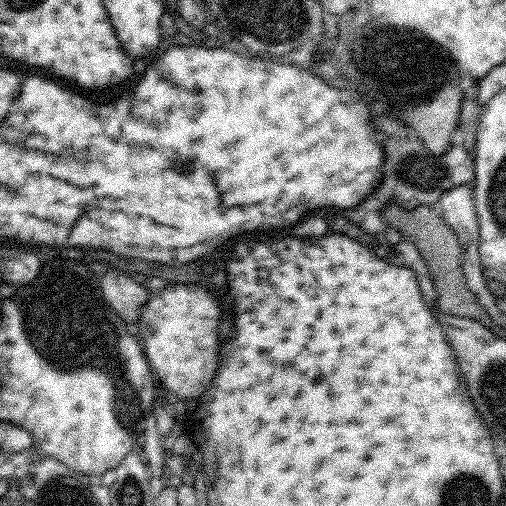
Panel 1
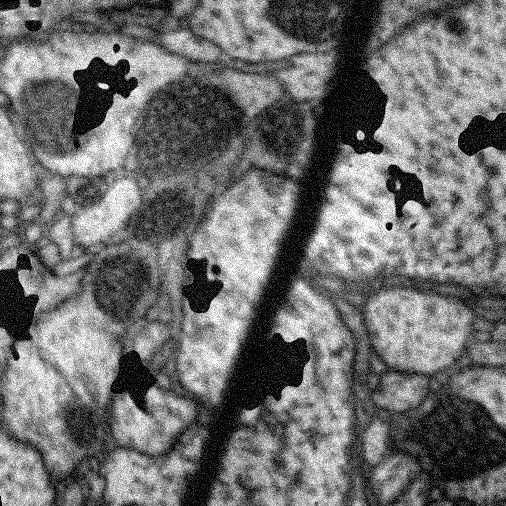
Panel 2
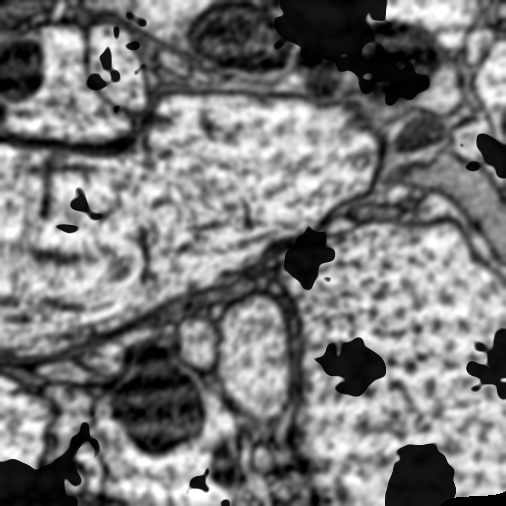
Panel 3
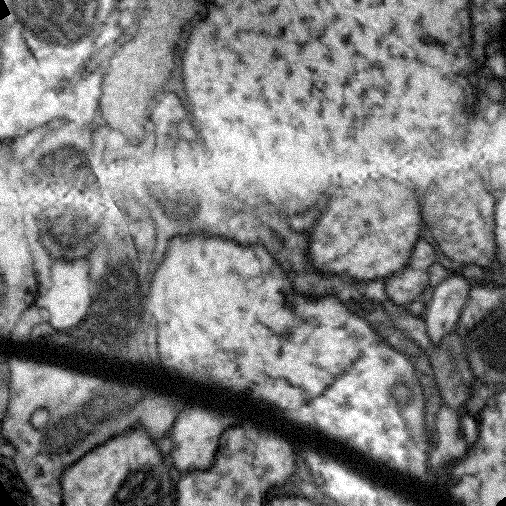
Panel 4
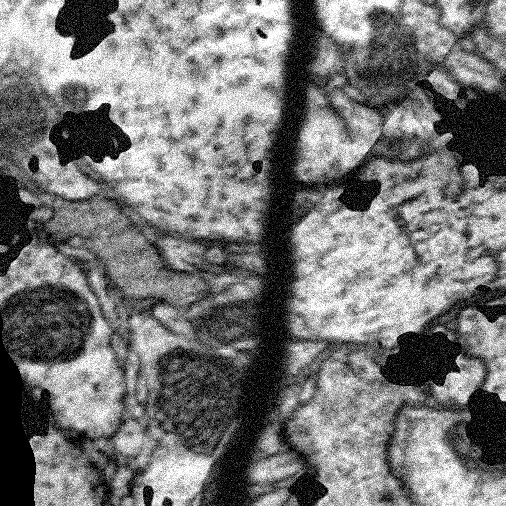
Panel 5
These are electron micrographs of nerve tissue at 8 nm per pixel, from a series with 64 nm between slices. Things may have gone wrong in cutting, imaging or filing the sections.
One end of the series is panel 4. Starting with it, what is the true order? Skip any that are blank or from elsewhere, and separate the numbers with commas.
4, 5, 2, 3, 1

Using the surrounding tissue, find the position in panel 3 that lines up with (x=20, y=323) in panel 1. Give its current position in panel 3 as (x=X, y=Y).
(x=109, y=408)

